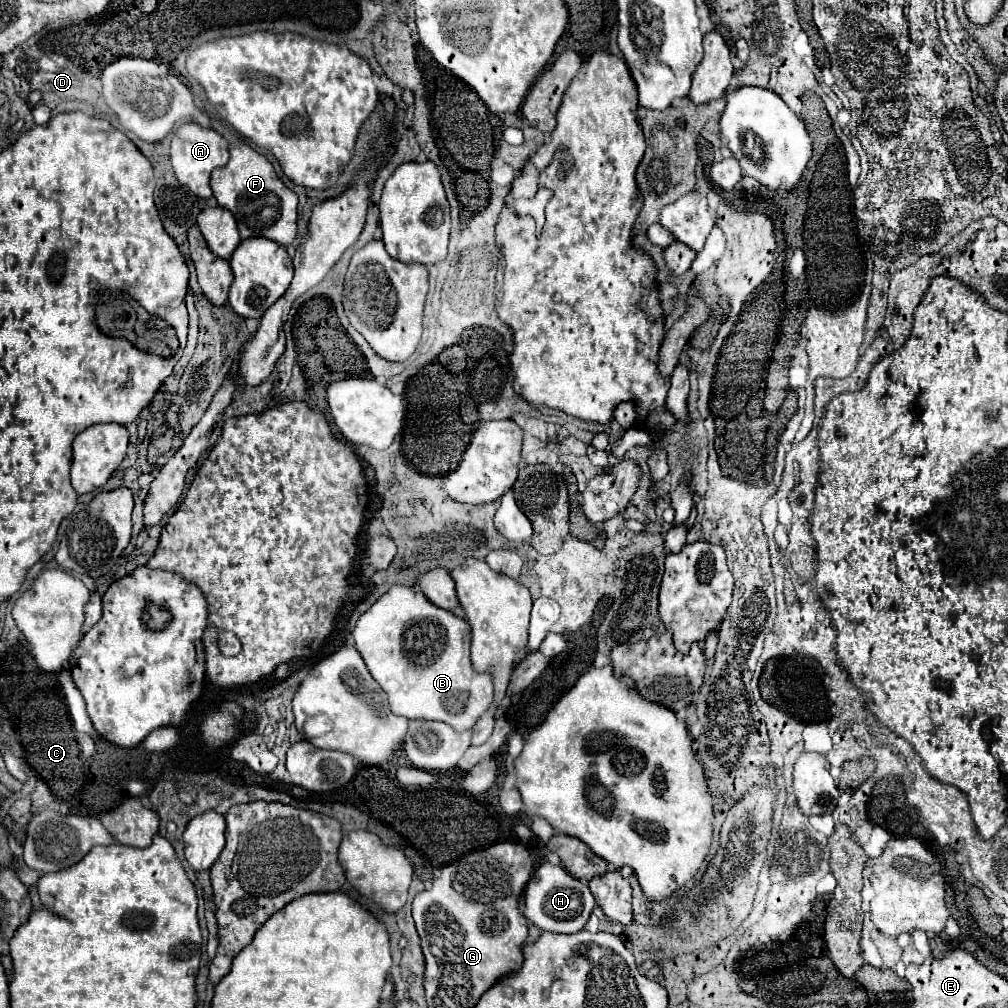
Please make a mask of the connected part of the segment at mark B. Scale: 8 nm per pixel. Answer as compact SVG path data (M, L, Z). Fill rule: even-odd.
M391 587L359 617L353 637L371 677L387 693L387 705L395 715L443 721L461 733L471 729L493 701L493 679L473 671L469 659L469 623L429 603L415 587Z

